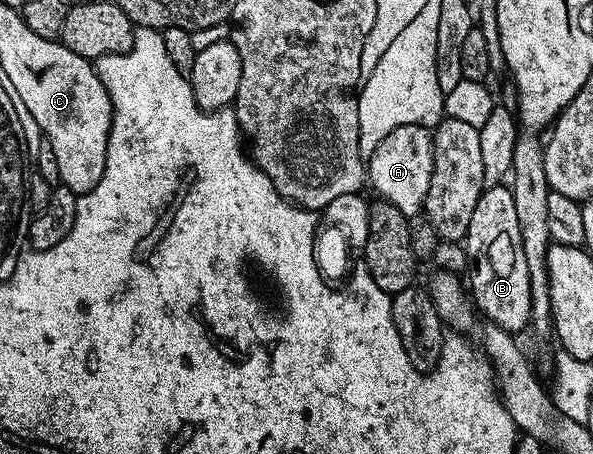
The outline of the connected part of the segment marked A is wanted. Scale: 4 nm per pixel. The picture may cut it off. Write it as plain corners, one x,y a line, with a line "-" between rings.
402,125
397,131
389,131
385,139
373,151
365,165
369,185
376,189
382,200
393,203
408,219
423,213
425,195
429,195
429,183
433,175
433,133
426,125

